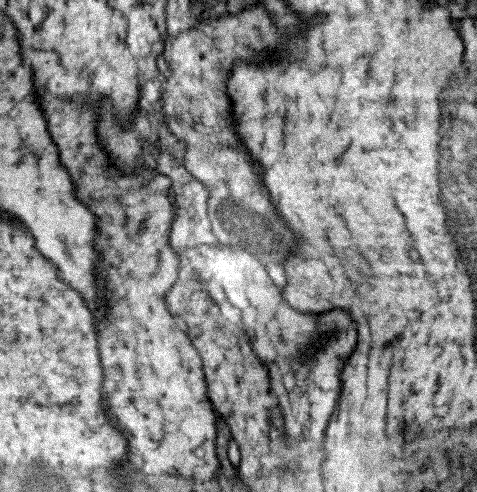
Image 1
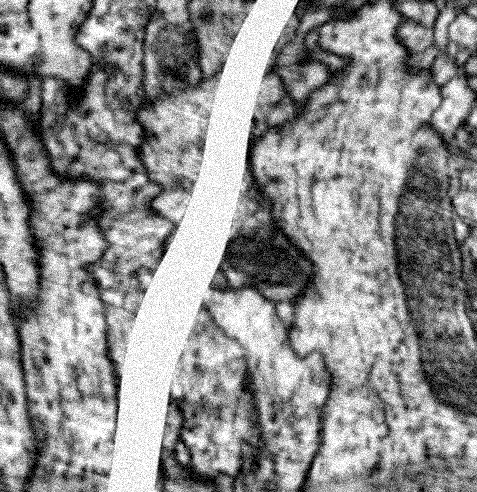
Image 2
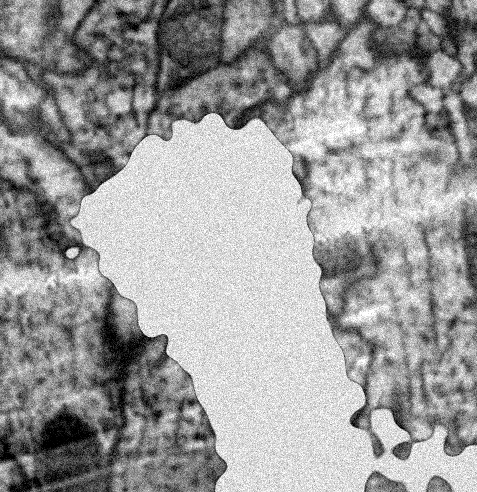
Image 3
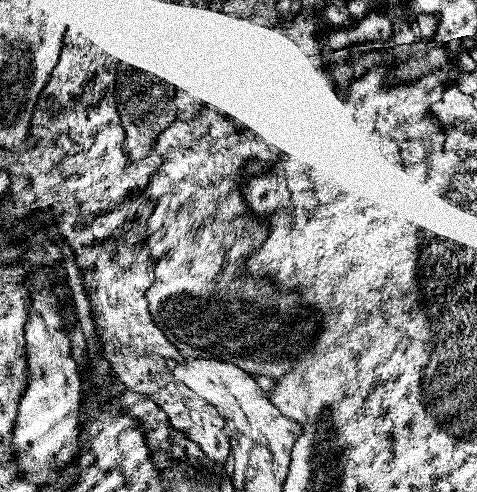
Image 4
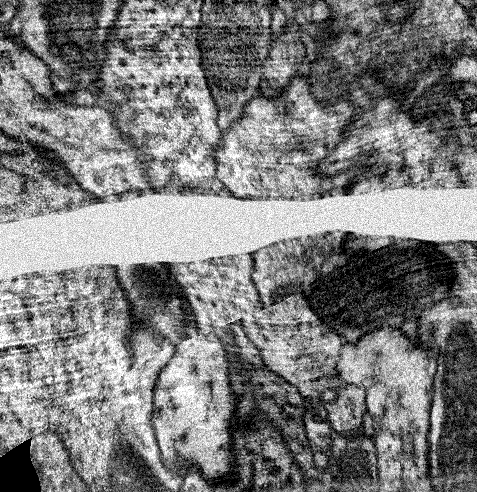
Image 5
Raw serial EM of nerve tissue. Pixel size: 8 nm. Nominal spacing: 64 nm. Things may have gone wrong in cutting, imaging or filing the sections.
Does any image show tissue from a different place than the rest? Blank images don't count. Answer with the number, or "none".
none

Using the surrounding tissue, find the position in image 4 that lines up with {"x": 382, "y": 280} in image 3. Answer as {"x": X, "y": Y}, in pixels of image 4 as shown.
{"x": 308, "y": 347}

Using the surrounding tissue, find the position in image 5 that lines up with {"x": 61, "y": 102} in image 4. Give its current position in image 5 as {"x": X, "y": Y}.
{"x": 135, "y": 51}

